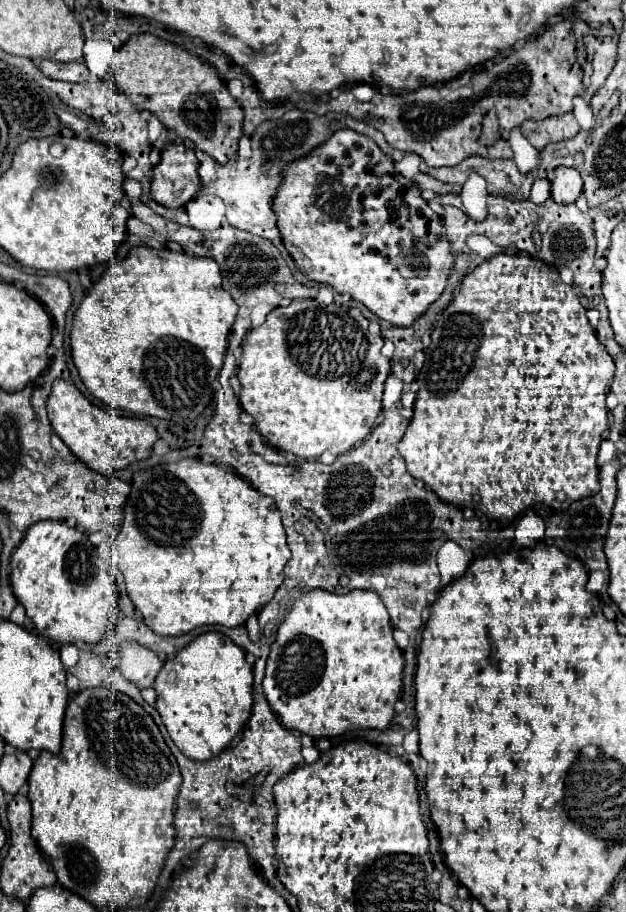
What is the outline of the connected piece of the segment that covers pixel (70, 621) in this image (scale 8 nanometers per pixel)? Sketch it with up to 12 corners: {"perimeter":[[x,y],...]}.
{"perimeter":[[36,522],[10,584],[36,632],[98,644],[118,588],[84,532]]}

